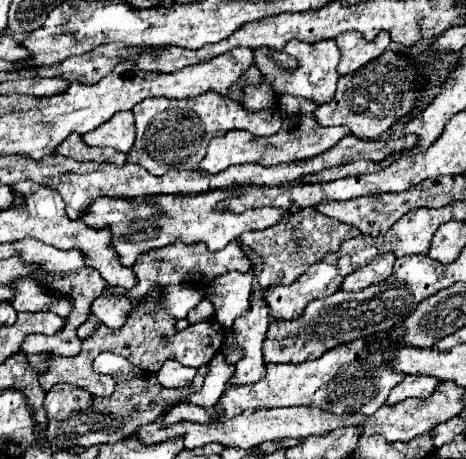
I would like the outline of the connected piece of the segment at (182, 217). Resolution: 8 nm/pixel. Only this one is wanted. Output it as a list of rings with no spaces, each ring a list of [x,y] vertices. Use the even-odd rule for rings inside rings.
[[[210,190],[208,194],[192,194],[192,196],[158,194],[158,196],[132,198],[132,200],[96,198],[96,202],[92,202],[92,206],[88,208],[88,216],[84,220],[100,220],[102,224],[108,224],[108,228],[112,228],[112,242],[120,256],[120,262],[124,266],[132,266],[138,254],[158,250],[166,244],[172,244],[176,238],[180,238],[184,244],[204,242],[208,250],[222,250],[228,242],[236,240],[246,230],[262,230],[266,226],[276,224],[280,218],[288,214],[286,210],[276,210],[276,208],[258,208],[240,214],[216,212],[216,204],[228,196],[230,196],[228,192]],[[112,204],[116,204],[116,212],[110,210]]]

